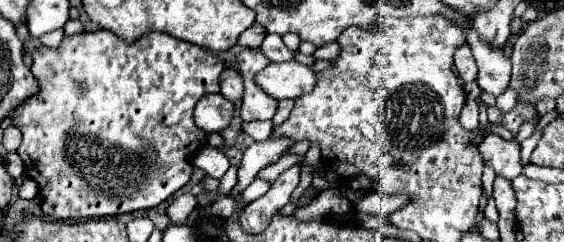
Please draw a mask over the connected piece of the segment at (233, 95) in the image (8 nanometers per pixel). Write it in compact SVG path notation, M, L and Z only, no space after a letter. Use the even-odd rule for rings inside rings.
M225 69L221 73L221 95L231 103L237 103L243 97L243 81L235 69Z

